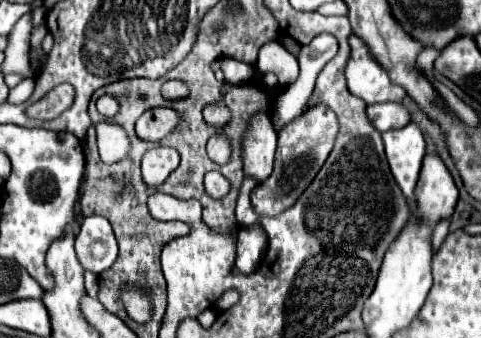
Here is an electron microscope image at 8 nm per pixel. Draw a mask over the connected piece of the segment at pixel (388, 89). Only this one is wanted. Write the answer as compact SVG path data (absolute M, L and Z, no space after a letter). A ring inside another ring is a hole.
M359 36L349 38L351 60L347 64L345 76L351 94L365 100L365 104L377 102L401 102L405 98L405 88L391 82L389 72L375 60L371 50Z

